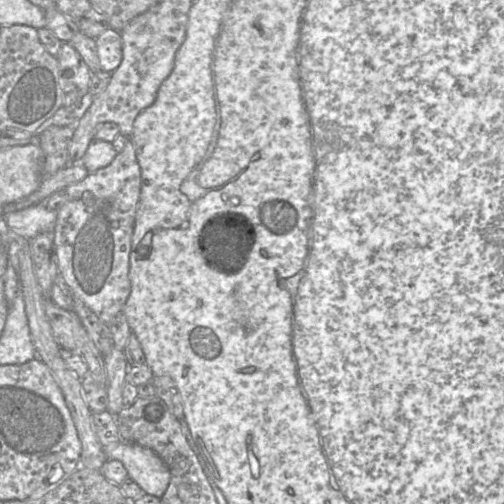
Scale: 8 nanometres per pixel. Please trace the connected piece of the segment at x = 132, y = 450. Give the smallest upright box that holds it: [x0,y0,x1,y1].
[105,441,170,498]

